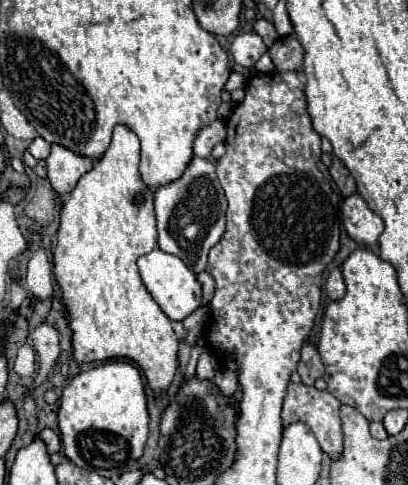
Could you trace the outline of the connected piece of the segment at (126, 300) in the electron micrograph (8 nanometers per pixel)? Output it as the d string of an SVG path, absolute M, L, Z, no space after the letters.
M116 125L112 133L112 143L102 155L102 159L94 161L94 167L82 175L66 203L60 211L60 229L56 235L54 247L54 275L62 289L64 305L68 307L74 347L74 359L78 363L106 361L112 357L126 357L140 365L146 373L150 387L156 393L168 389L174 379L178 365L178 339L172 329L172 321L164 315L158 303L152 299L148 289L144 287L136 259L144 253L150 253L158 247L156 219L154 219L154 189L150 189L138 171L140 151L138 137L130 127Z

